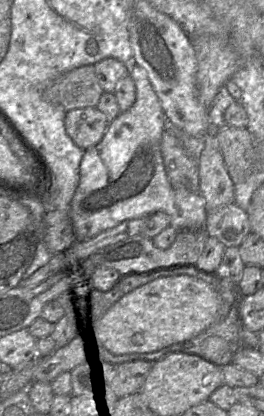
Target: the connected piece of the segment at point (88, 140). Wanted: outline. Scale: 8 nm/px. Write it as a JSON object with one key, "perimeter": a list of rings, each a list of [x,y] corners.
{"perimeter":[[[97,107],[72,109],[65,114],[66,132],[83,150],[92,148],[101,141],[109,123]]]}

